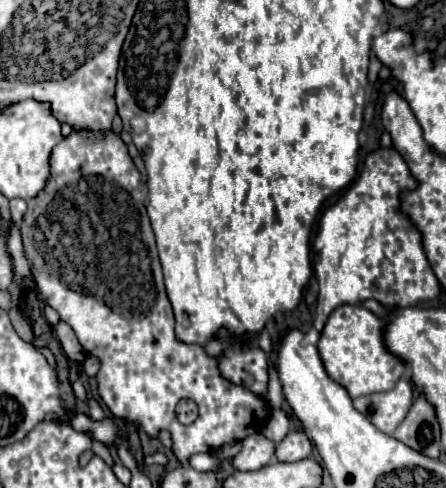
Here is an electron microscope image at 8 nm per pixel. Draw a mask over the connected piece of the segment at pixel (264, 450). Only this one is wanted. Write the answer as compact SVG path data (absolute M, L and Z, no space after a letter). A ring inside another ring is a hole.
M252 434L242 442L242 450L234 456L236 470L260 470L274 458L276 444L262 434Z

